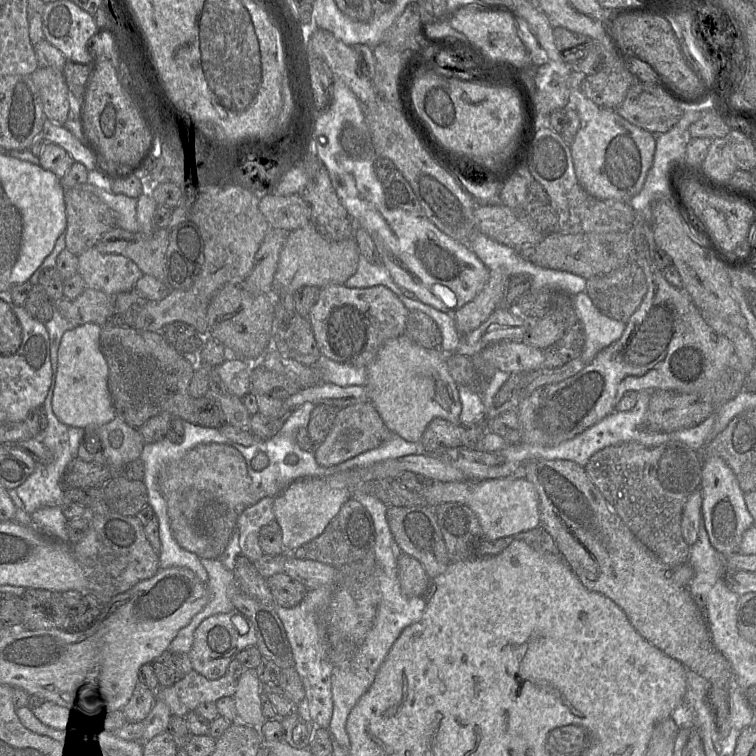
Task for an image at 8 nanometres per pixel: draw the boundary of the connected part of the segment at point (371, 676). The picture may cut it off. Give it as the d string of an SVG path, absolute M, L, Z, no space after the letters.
M354 488L352 490L355 490L353 497L367 509L374 523L374 555L378 568L381 598L373 626L365 641L358 647L347 665L334 665L332 670L333 715L328 729L332 739L336 739L341 746L348 750L350 750L350 737L346 729L346 723L351 710L373 684L381 664L401 632L406 627L420 621L425 610L423 596L407 597L401 592L397 560L402 551L395 542L388 525L387 506L375 496L367 493L365 489Z

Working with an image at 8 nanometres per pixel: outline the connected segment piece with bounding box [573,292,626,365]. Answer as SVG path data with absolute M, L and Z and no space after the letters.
M586 292L576 294L573 302L585 331L585 344L580 357L588 365L602 349L622 336L626 323L605 316Z

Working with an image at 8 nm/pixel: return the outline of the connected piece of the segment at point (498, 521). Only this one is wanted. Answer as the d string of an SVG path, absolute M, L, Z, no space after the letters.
M510 477L470 482L467 506L475 513L484 535L489 540L511 536L540 527L539 496L526 478Z

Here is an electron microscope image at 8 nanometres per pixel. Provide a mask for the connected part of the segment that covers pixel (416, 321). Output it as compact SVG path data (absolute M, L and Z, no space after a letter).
M412 310L406 320L407 336L427 349L441 349L442 335L435 321L427 314Z

